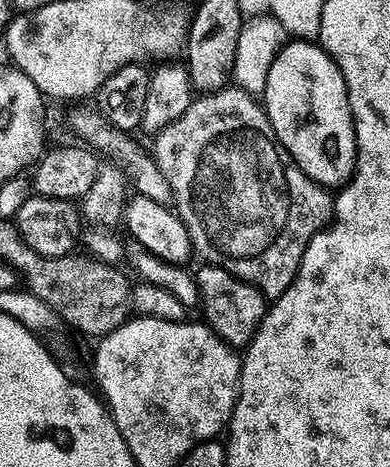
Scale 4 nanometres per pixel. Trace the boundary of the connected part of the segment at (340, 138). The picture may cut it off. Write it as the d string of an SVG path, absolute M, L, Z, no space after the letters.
M315 41L285 42L278 56L274 56L274 64L270 64L262 105L278 140L286 148L286 152L290 152L290 156L298 164L298 168L302 168L306 177L312 178L325 188L343 187L351 179L356 170L356 123L352 121L346 80L342 80L338 64L334 64L332 57Z

